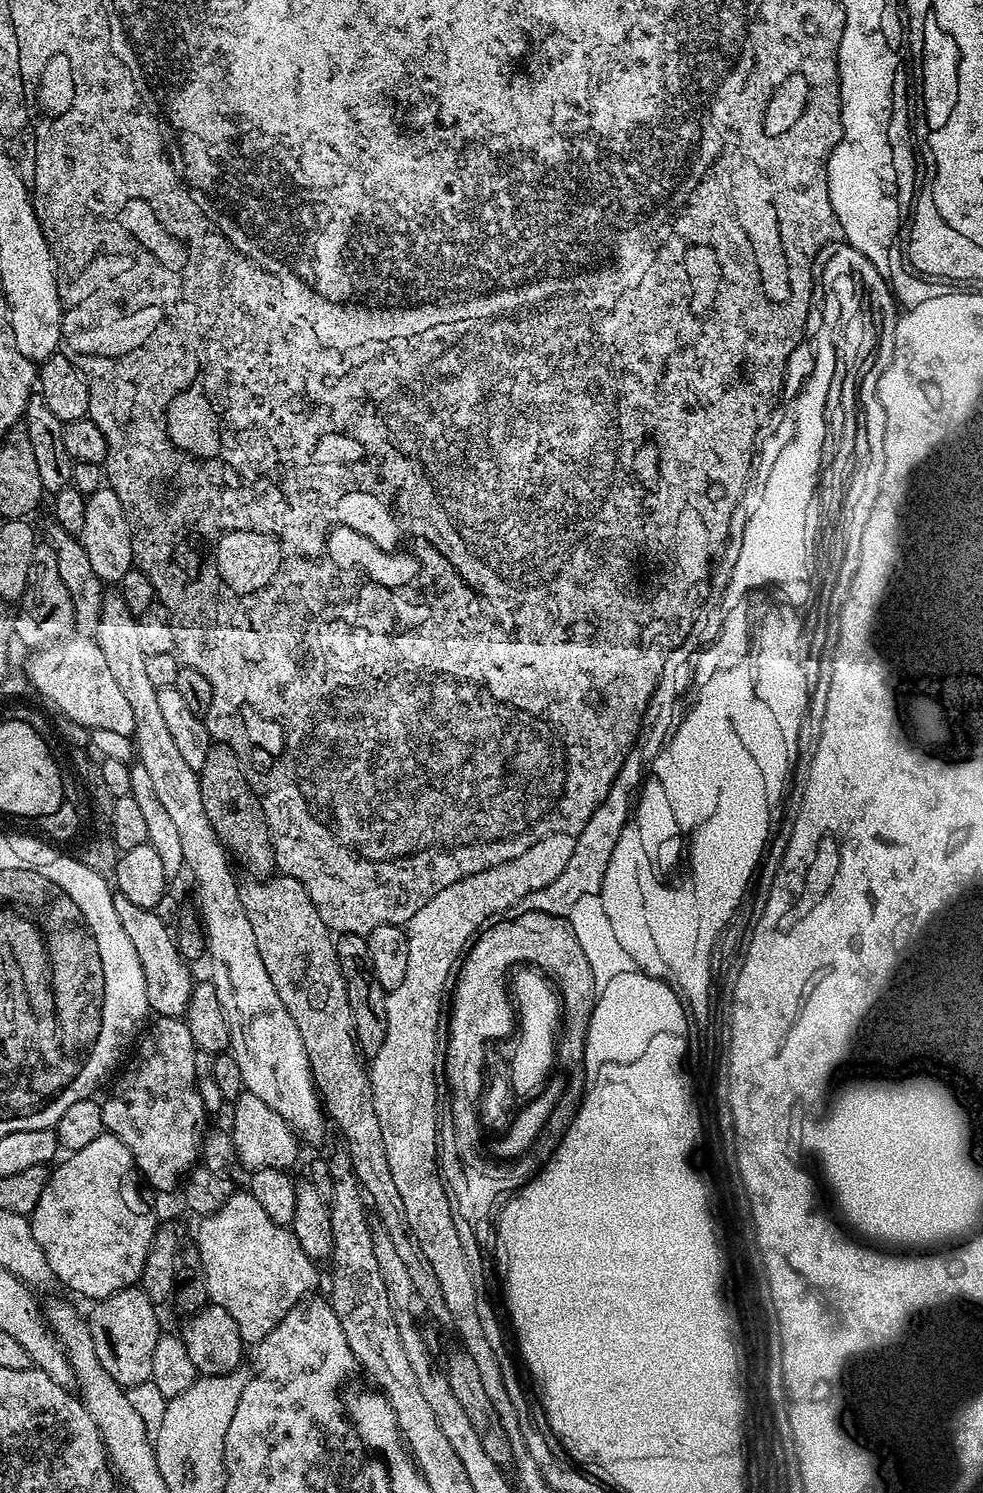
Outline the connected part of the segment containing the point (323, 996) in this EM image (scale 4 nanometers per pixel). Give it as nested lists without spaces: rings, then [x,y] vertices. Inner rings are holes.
[[[276,874],[263,882],[248,882],[248,883],[252,883],[252,884],[247,885],[245,883],[243,885],[243,887],[241,887],[241,890],[240,890],[240,897],[242,898],[242,906],[246,910],[246,918],[250,918],[250,927],[252,927],[252,929],[254,930],[255,940],[258,941],[258,954],[262,954],[262,962],[266,966],[266,974],[270,974],[270,982],[274,982],[274,990],[278,990],[278,998],[282,998],[282,1006],[286,1006],[286,1010],[290,1010],[290,1018],[294,1018],[294,1026],[298,1026],[298,1034],[302,1034],[302,1046],[306,1046],[306,1058],[310,1062],[310,1070],[312,1071],[312,1080],[316,1084],[316,1091],[319,1092],[319,1094],[320,1094],[322,1106],[323,1106],[324,1110],[327,1112],[327,1115],[331,1118],[331,1121],[333,1118],[333,1120],[336,1122],[336,1126],[340,1130],[341,1136],[344,1138],[345,1142],[348,1143],[348,1145],[346,1145],[346,1151],[348,1153],[348,1157],[350,1158],[350,1162],[352,1163],[352,1169],[354,1170],[354,1174],[356,1175],[356,1178],[357,1178],[358,1182],[360,1183],[360,1187],[365,1195],[365,1197],[367,1197],[367,1199],[370,1201],[371,1207],[374,1209],[374,1212],[375,1212],[374,1207],[376,1207],[376,1212],[378,1215],[380,1215],[380,1216],[377,1216],[378,1223],[384,1227],[384,1229],[386,1230],[386,1234],[390,1234],[390,1242],[394,1242],[394,1250],[398,1250],[398,1258],[402,1258],[403,1264],[406,1265],[407,1272],[410,1273],[410,1282],[414,1282],[414,1290],[416,1291],[417,1301],[419,1301],[419,1303],[421,1305],[423,1305],[423,1307],[425,1309],[427,1309],[427,1311],[428,1311],[428,1308],[430,1311],[432,1311],[432,1316],[434,1319],[444,1320],[444,1322],[451,1321],[452,1310],[450,1307],[450,1300],[447,1300],[447,1298],[444,1297],[444,1296],[447,1296],[446,1289],[444,1289],[444,1287],[442,1287],[441,1284],[438,1283],[438,1278],[434,1274],[434,1266],[432,1265],[432,1261],[430,1260],[430,1258],[426,1258],[426,1250],[422,1250],[422,1242],[418,1242],[418,1234],[414,1234],[414,1226],[410,1226],[410,1218],[406,1218],[406,1208],[403,1206],[401,1195],[398,1194],[398,1186],[394,1182],[394,1174],[390,1174],[390,1161],[386,1159],[386,1142],[382,1142],[382,1126],[378,1126],[378,1114],[376,1113],[376,1107],[374,1106],[374,1094],[372,1093],[372,1078],[371,1078],[369,1069],[366,1067],[365,1057],[362,1055],[362,1053],[360,1051],[360,1045],[357,1044],[357,1042],[356,1042],[356,1023],[354,1022],[354,1018],[352,1017],[352,1011],[350,1010],[350,998],[348,997],[348,991],[346,990],[346,982],[342,978],[342,970],[338,966],[338,958],[336,957],[336,945],[334,943],[333,933],[326,926],[326,922],[322,922],[322,918],[318,914],[318,910],[316,909],[316,907],[314,906],[314,902],[310,898],[310,894],[306,894],[306,890],[294,878],[290,878],[289,876],[286,876],[283,874]]]

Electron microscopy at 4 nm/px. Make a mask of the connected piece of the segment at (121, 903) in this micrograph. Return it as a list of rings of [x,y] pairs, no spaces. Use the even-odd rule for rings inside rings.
[[[116,894],[112,897],[114,910],[118,914],[118,922],[122,922],[122,930],[126,930],[126,938],[138,953],[138,962],[142,962],[142,974],[146,978],[146,998],[148,1007],[156,1016],[183,1017],[188,1009],[188,996],[192,993],[194,977],[188,973],[189,965],[176,949],[173,933],[164,925],[159,911],[134,906],[130,898]]]

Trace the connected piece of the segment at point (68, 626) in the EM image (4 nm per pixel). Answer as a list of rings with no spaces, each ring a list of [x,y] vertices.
[[[37,543],[34,558],[30,558],[30,578],[26,578],[26,590],[18,601],[16,624],[14,620],[14,636],[28,647],[35,650],[57,640],[63,640],[74,628],[70,590],[66,590],[66,582],[62,582],[62,574],[58,570],[58,558],[51,544]]]

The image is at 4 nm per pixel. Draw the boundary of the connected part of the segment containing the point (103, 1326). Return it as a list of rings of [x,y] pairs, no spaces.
[[[139,1286],[124,1288],[121,1292],[97,1300],[91,1305],[92,1313],[87,1313],[88,1329],[94,1338],[94,1350],[98,1354],[98,1362],[118,1382],[120,1387],[129,1390],[148,1382],[151,1374],[154,1348],[162,1335],[160,1320],[156,1317],[157,1305],[144,1289]]]

